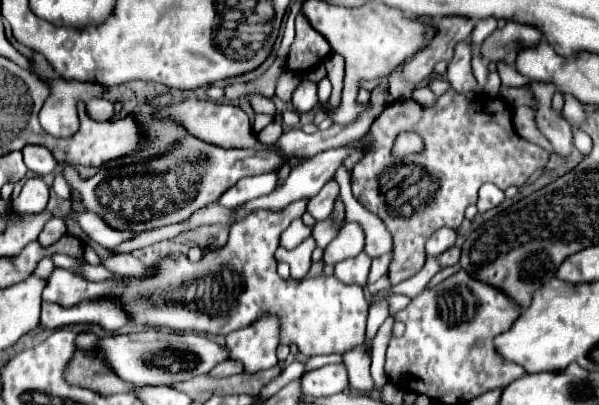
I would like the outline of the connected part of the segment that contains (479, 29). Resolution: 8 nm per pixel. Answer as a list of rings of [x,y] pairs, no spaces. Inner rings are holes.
[[[488,17],[488,19],[480,19],[480,21],[476,21],[476,25],[474,25],[474,31],[472,31],[472,37],[470,37],[470,41],[472,41],[472,45],[476,45],[476,47],[480,47],[482,45],[482,41],[492,33],[496,29],[496,19],[492,17]]]

